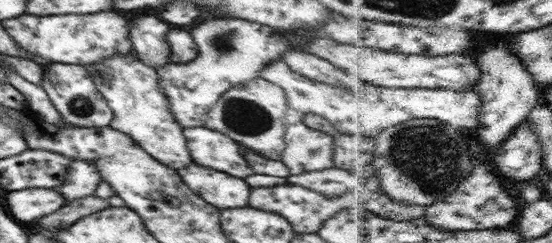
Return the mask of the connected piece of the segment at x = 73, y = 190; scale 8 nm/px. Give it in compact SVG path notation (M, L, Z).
M76 160L68 166L68 176L66 184L58 186L56 190L66 198L66 200L76 200L76 198L86 198L92 196L96 186L100 182L100 174L94 164L88 164L84 160Z

